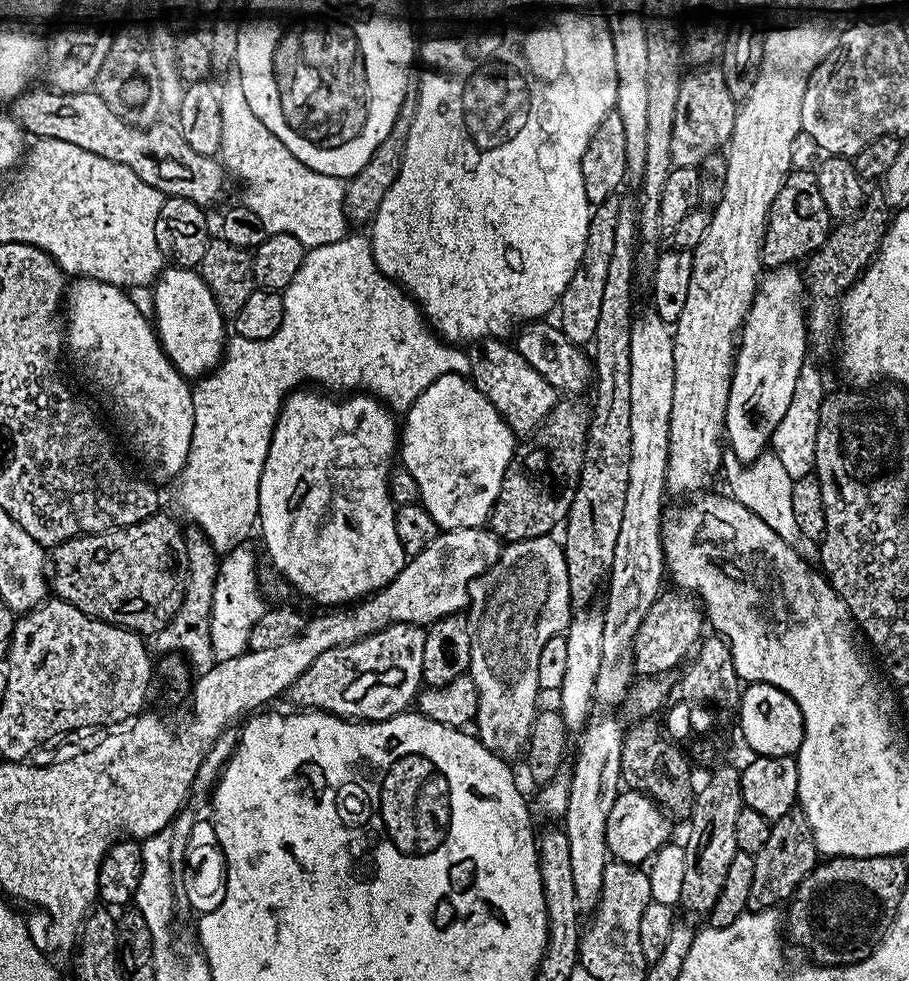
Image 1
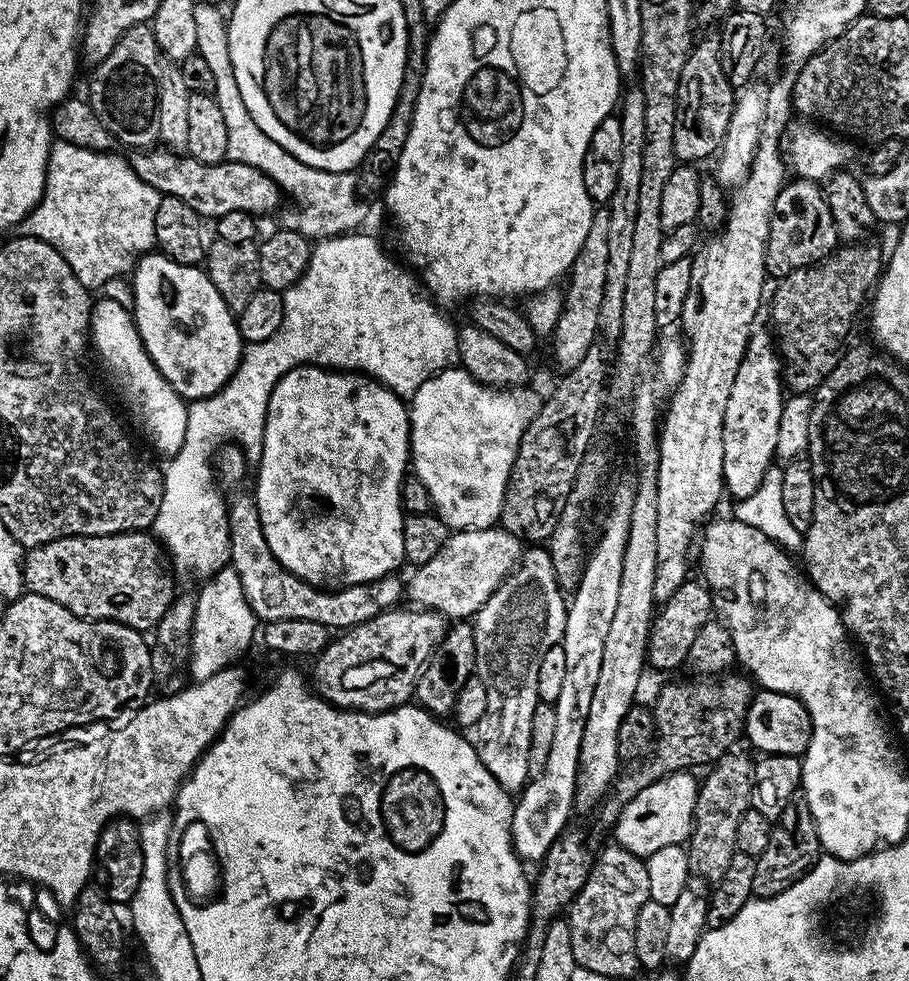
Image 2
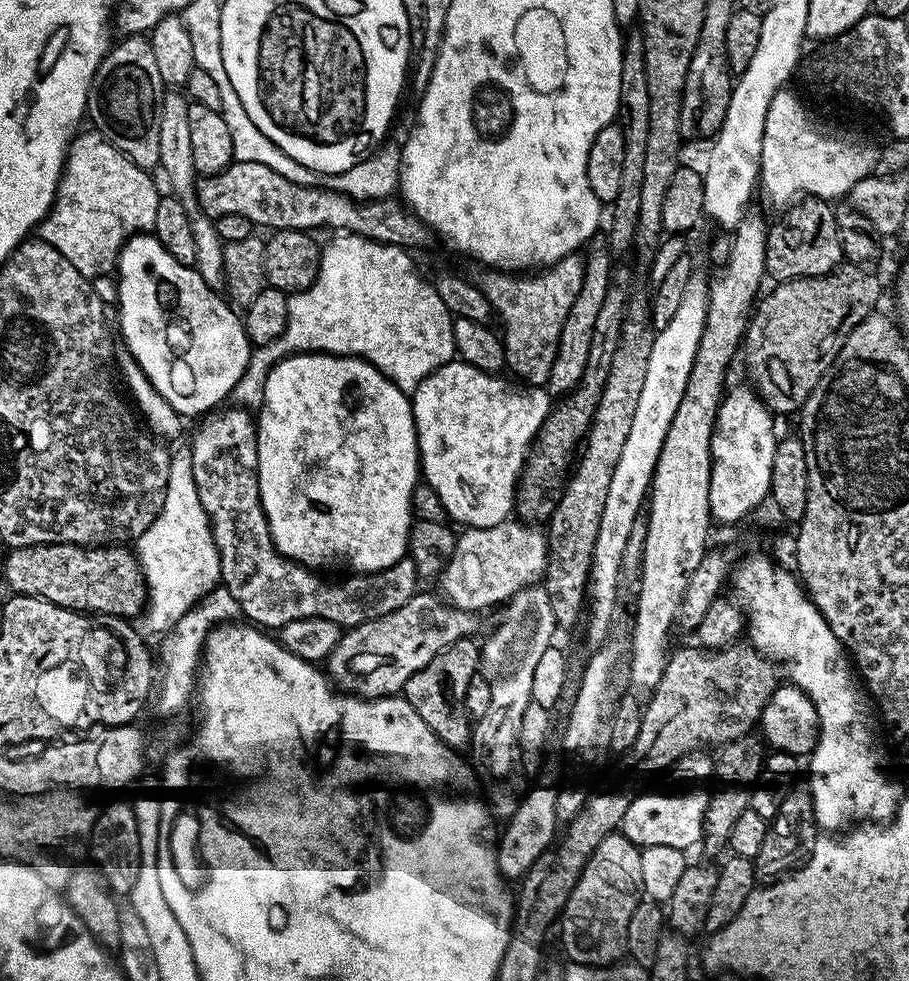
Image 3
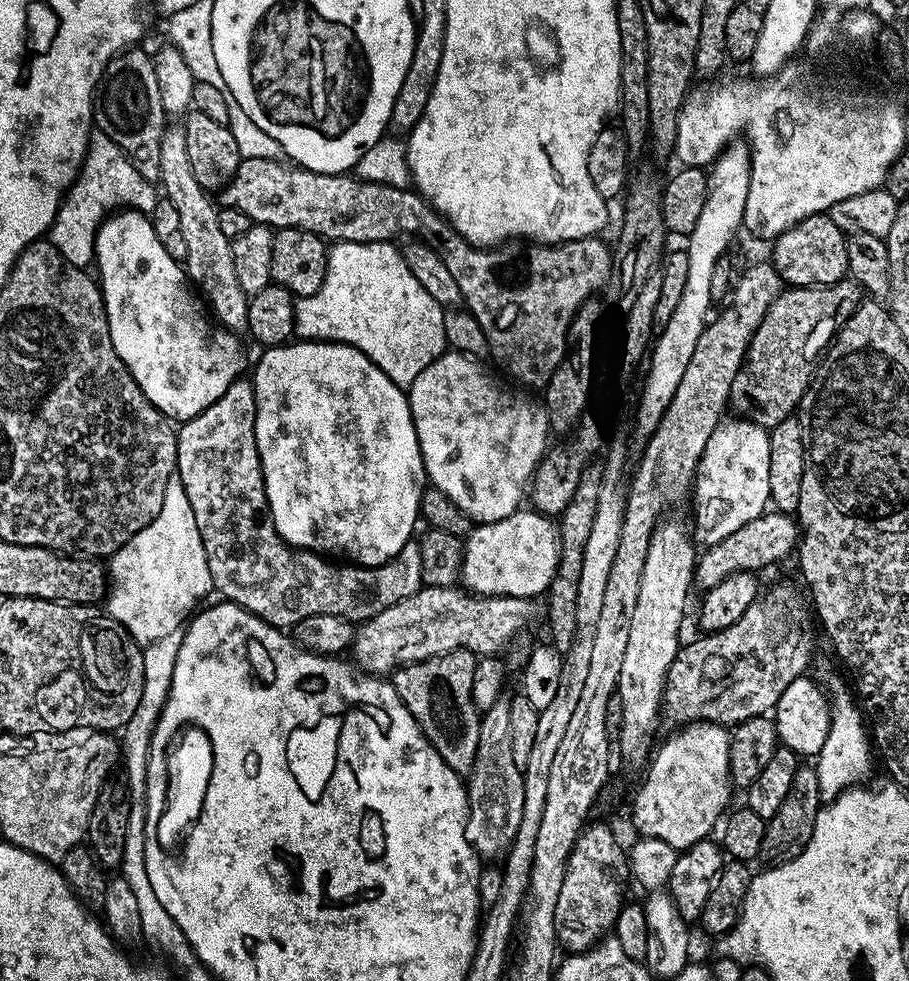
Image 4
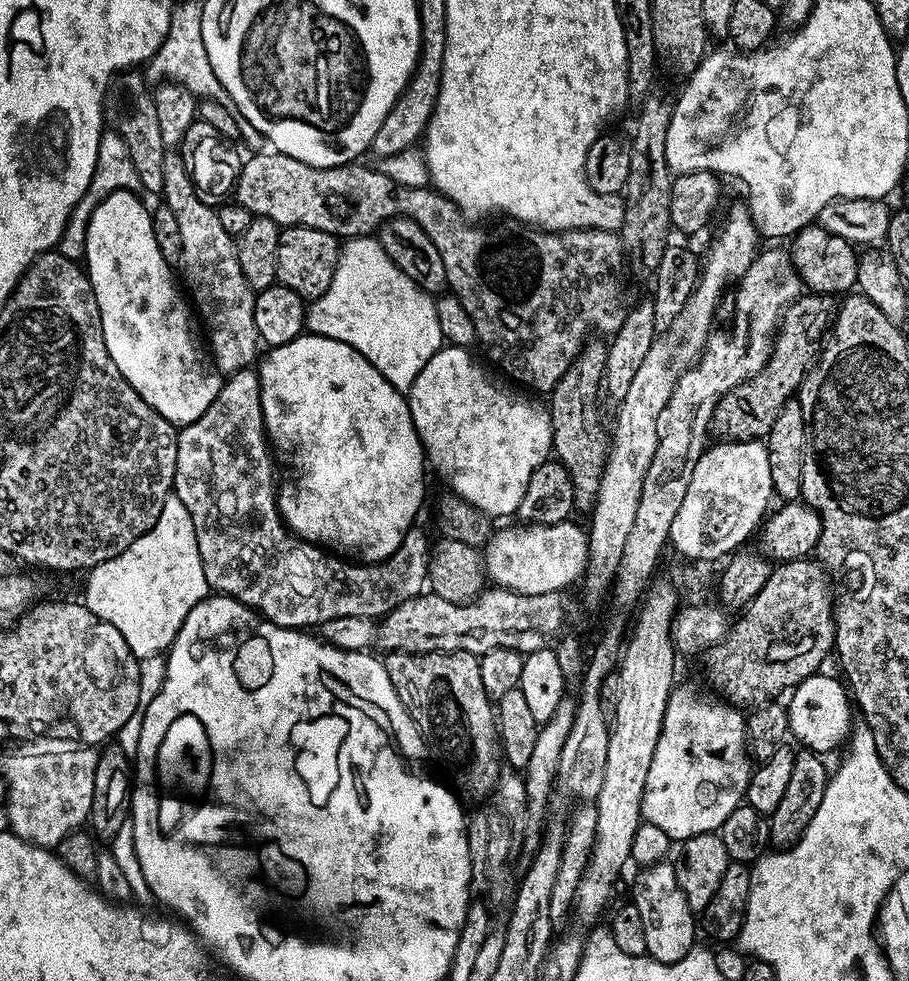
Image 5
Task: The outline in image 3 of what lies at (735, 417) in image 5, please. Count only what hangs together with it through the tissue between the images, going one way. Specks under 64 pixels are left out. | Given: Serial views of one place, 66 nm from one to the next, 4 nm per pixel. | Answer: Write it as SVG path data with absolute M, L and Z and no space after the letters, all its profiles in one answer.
M841 266L837 268L836 271L828 272L824 276L807 276L806 278L798 278L797 280L781 280L775 287L776 289L774 289L765 300L763 297L763 299L755 305L748 322L748 330L745 332L742 341L742 360L744 356L745 362L748 363L748 372L752 375L753 382L751 381L751 383L754 385L755 391L758 393L760 399L764 401L768 411L773 414L779 414L779 412L792 412L792 414L796 414L803 408L806 398L810 398L810 394L818 386L820 379L828 373L828 367L832 364L833 358L842 350L844 340L850 334L850 330L854 330L854 326L858 326L858 322L862 322L877 311L876 303L880 300L880 280L872 273L872 270L869 270L867 267Z

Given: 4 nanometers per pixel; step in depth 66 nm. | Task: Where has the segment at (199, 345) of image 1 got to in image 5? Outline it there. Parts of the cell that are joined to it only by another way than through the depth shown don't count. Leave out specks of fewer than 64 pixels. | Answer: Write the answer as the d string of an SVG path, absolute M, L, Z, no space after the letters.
M123 188L98 202L88 219L82 264L98 302L102 338L106 342L106 350L110 350L110 358L114 358L114 366L118 366L122 378L134 386L136 393L155 412L162 414L162 418L169 420L173 426L183 426L206 414L220 393L222 376L211 367L204 368L200 361L200 352L192 337L192 320L188 317L189 301L174 275L173 265L167 264L159 253L150 208L138 197L136 192L128 192Z

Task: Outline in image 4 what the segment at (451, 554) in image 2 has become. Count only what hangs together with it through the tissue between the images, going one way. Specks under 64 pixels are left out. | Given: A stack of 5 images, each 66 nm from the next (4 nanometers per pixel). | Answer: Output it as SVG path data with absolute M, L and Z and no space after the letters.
M518 510L489 524L477 523L463 541L464 557L460 567L459 583L469 593L478 596L543 597L556 573L560 561L560 533L549 517L535 510Z

